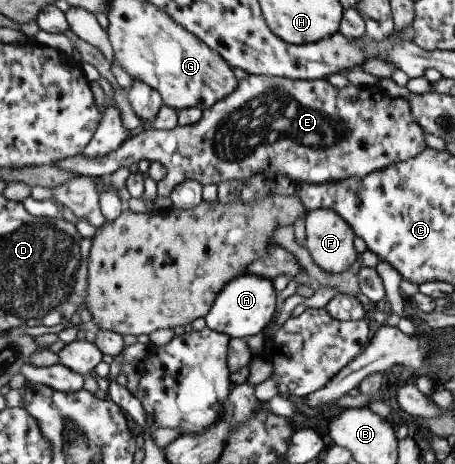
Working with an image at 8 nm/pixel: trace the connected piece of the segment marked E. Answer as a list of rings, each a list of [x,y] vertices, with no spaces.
[[[248,74],[238,80],[234,92],[204,110],[195,124],[178,125],[171,130],[150,127],[128,137],[116,151],[102,157],[88,159],[86,155],[76,154],[54,161],[51,165],[78,172],[82,176],[108,177],[120,167],[128,167],[131,163],[137,164],[148,158],[166,167],[166,176],[158,182],[157,192],[160,197],[169,197],[170,192],[186,180],[196,180],[203,186],[217,186],[220,181],[243,181],[258,173],[286,175],[295,183],[310,184],[340,182],[352,176],[362,178],[380,168],[414,158],[426,147],[423,129],[413,119],[413,111],[407,100],[392,98],[365,85],[348,84],[344,88],[337,88],[327,79],[298,80]]]

